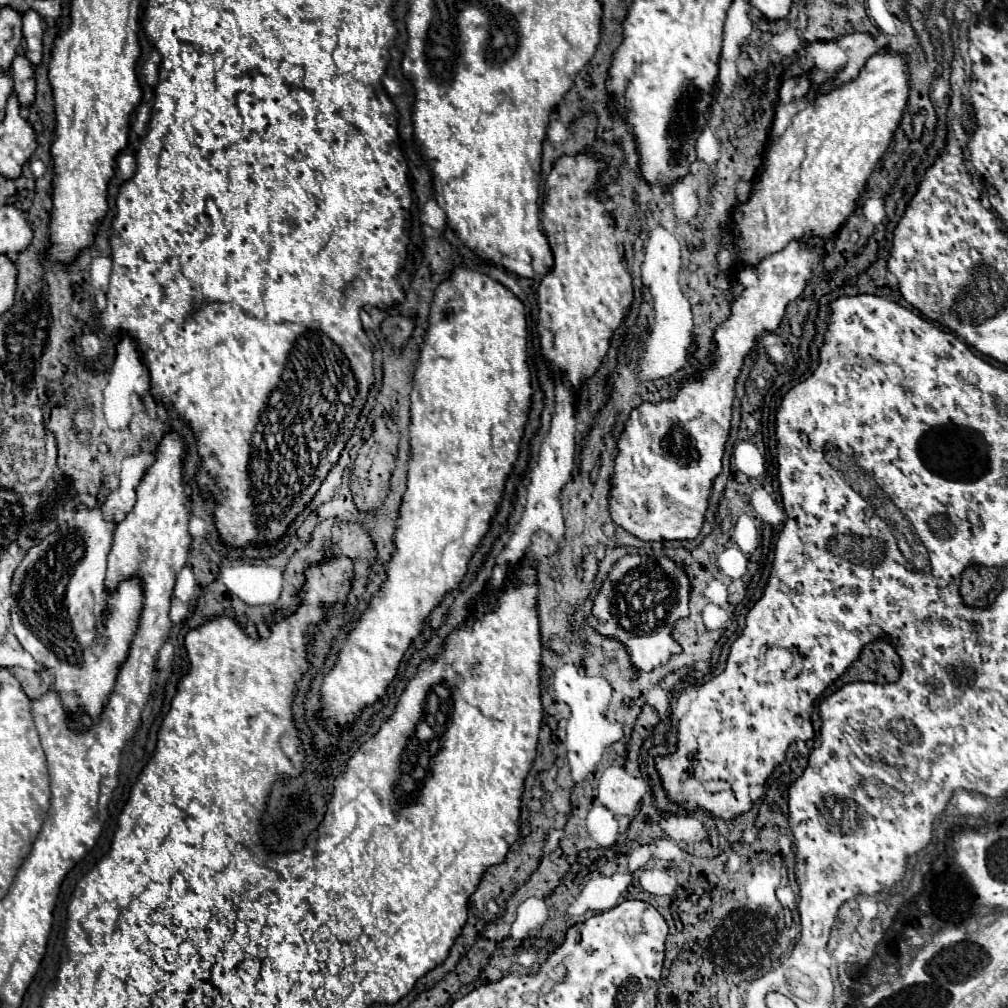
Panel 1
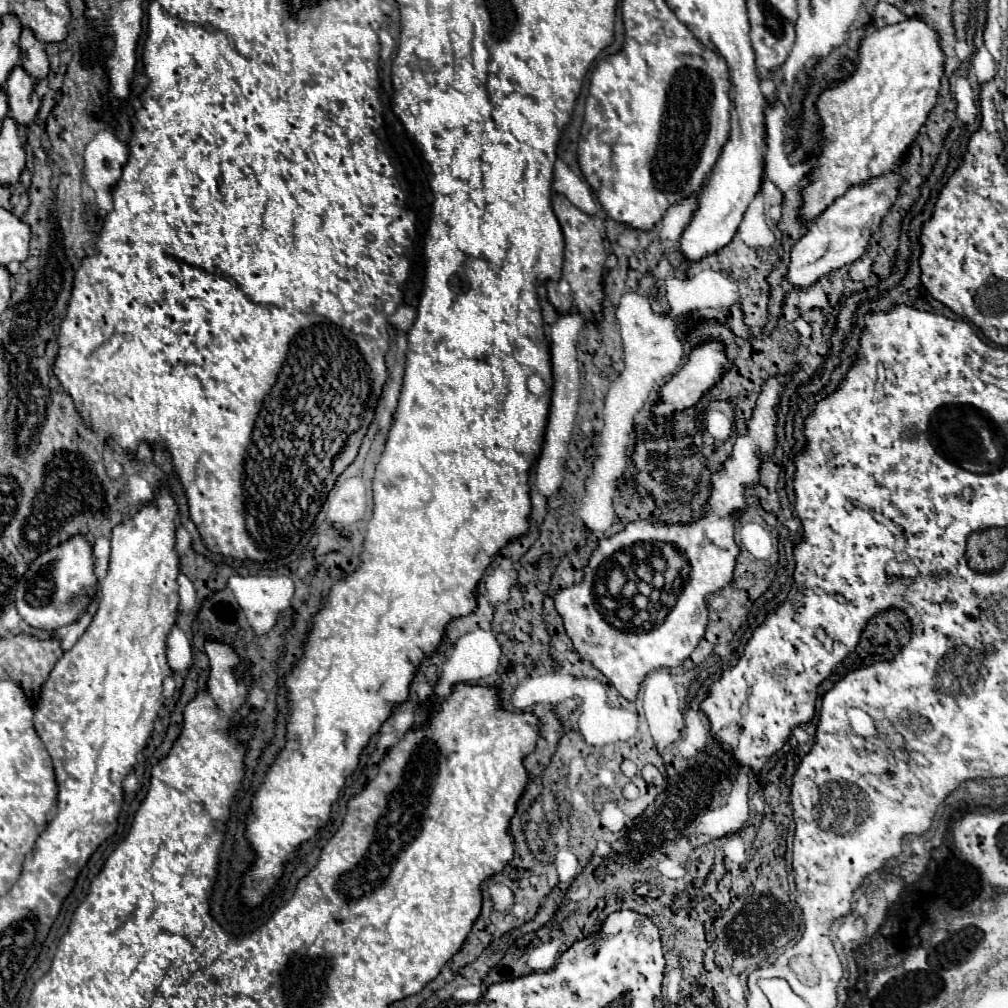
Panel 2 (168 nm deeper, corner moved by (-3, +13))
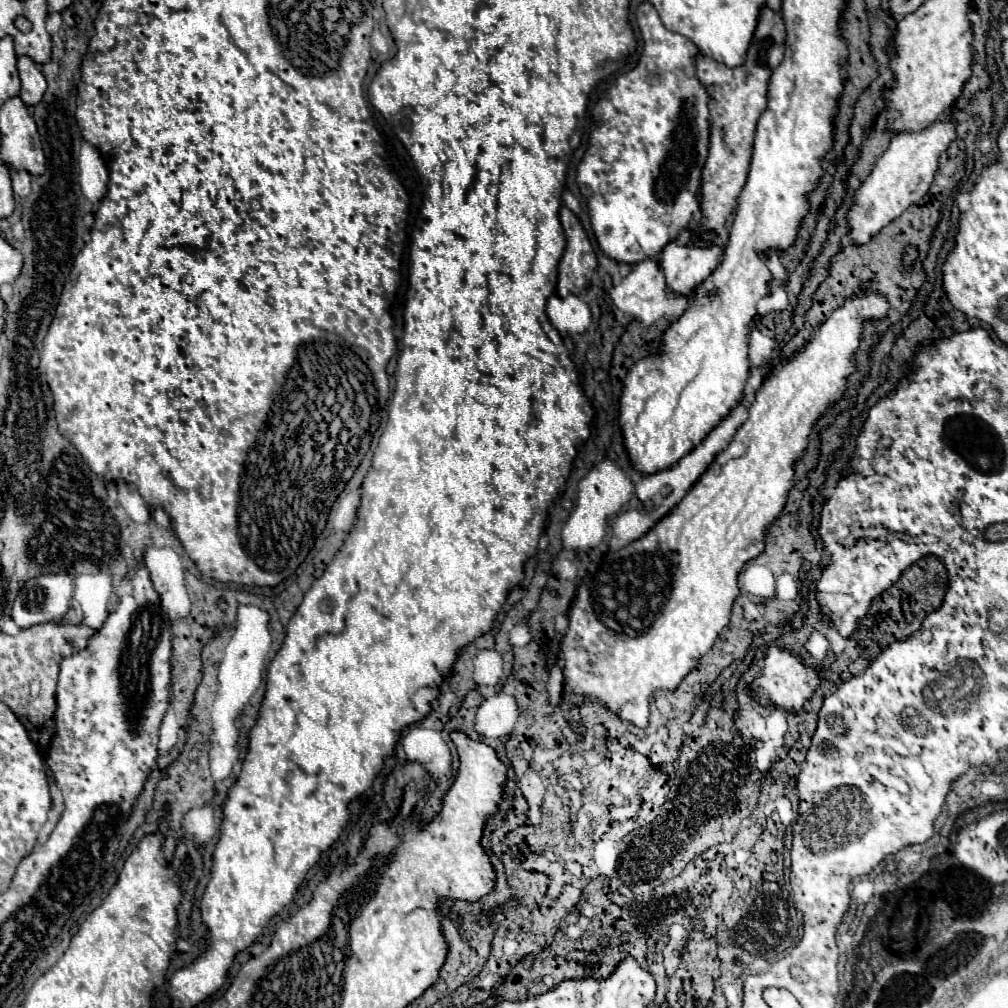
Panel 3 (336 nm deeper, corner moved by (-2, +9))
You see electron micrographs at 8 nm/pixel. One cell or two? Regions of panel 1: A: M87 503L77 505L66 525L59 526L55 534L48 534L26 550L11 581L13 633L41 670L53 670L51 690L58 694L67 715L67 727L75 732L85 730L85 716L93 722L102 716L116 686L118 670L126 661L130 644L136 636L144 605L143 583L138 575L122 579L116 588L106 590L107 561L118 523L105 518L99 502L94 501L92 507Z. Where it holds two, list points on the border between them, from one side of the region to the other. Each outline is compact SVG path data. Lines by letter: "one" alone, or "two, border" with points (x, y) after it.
A: one

